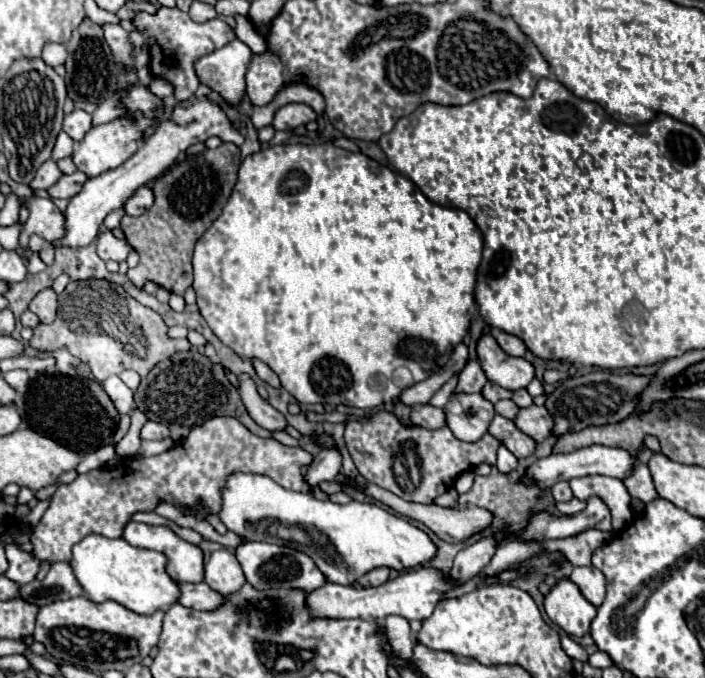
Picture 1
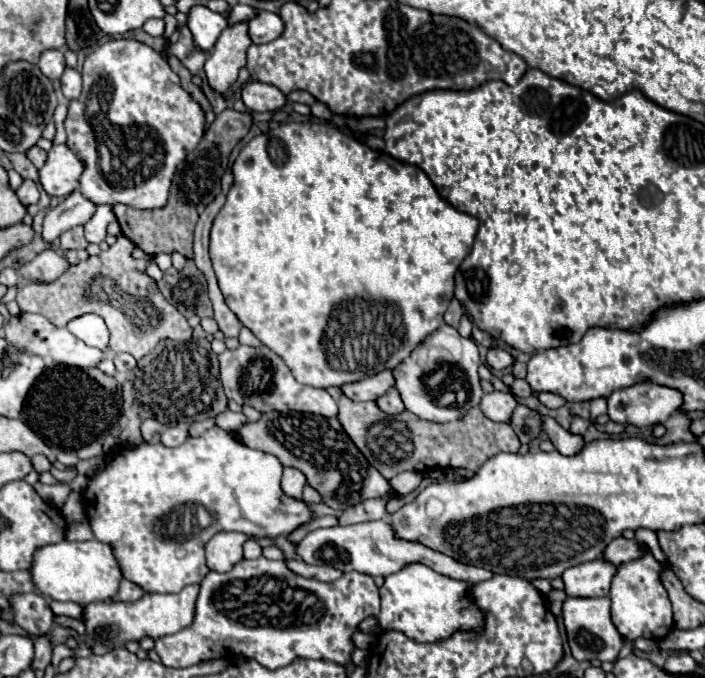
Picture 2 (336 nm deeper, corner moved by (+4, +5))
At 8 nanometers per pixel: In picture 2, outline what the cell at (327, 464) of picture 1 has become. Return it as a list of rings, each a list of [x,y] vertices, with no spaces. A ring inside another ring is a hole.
[[[284,469],[284,475],[282,475],[282,491],[286,497],[292,497],[292,499],[300,499],[302,497],[302,489],[304,489],[306,481],[304,481],[304,475],[298,471],[298,469]]]

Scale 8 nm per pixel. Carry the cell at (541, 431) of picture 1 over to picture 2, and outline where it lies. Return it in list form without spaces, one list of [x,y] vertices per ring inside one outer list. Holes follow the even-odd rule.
[[[506,391],[484,393],[484,397],[480,401],[482,413],[492,421],[502,421],[502,423],[510,421],[514,407],[516,407],[516,399],[512,393],[506,393]]]

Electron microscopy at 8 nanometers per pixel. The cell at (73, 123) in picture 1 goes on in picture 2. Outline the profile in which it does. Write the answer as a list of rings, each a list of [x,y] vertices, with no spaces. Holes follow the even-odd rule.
[[[66,67],[66,71],[60,77],[60,81],[62,81],[62,93],[66,95],[66,99],[72,99],[72,97],[78,97],[80,95],[82,79],[80,79],[80,73],[76,69]]]

